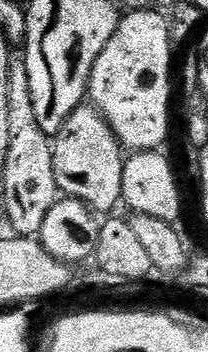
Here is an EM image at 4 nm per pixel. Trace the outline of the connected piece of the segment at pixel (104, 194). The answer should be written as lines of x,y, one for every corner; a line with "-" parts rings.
92,106
77,108
71,114
71,118
63,122
57,135
52,137
52,141
55,182
58,189
66,197
82,200
94,213
112,213
109,211
116,204
122,203
125,160
121,144
106,122
103,113

